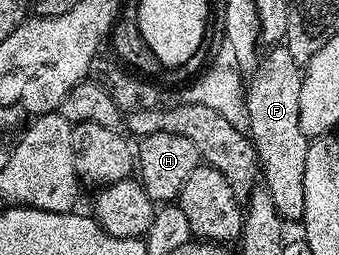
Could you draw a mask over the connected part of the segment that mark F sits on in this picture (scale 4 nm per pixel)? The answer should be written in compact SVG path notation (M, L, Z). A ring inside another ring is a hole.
M273 46L269 53L257 64L253 77L248 77L244 89L247 106L247 135L253 141L257 157L261 163L260 175L263 188L271 194L275 210L282 221L305 219L305 199L303 198L303 174L307 170L307 150L310 137L306 136L299 122L299 90L301 89L302 65L291 58L283 46Z

